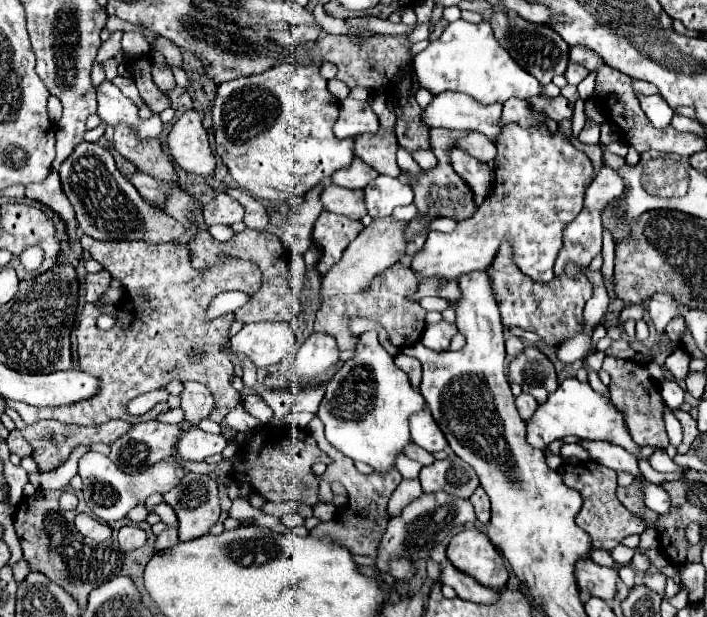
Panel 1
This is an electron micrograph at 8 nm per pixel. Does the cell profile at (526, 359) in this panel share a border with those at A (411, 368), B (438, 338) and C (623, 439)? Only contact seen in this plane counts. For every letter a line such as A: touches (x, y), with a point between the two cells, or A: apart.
A: apart
B: apart
C: touches (550, 394)

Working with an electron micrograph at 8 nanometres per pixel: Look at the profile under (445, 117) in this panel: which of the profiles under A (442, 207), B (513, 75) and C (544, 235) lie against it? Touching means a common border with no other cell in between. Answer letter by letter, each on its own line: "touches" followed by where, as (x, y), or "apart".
A: touches (460, 129)
B: touches (468, 95)
C: touches (500, 133)

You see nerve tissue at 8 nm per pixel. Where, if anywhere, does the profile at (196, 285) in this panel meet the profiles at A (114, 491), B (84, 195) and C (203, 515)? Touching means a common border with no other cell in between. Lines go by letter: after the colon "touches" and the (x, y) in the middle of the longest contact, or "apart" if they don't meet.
A: apart
B: touches (127, 240)
C: apart

